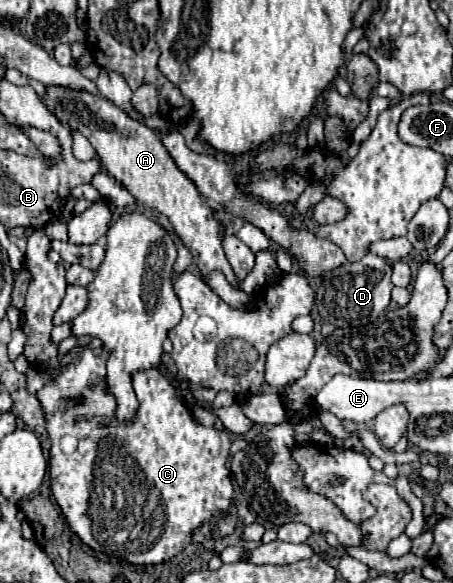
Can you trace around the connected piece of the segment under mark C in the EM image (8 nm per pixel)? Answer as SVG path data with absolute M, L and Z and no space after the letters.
M83 348L79 350L73 360L59 370L59 374L55 374L39 392L37 392L37 400L41 404L43 410L43 418L45 418L45 428L49 432L51 438L51 458L49 458L49 476L51 476L51 490L53 496L57 500L57 504L61 506L63 516L67 518L71 530L93 550L99 552L117 552L119 556L123 556L127 562L131 564L157 564L157 562L167 562L173 556L177 556L191 540L191 532L201 526L203 522L207 522L211 516L219 516L221 512L227 512L227 508L233 502L233 486L231 486L231 476L229 470L225 466L227 458L229 458L229 434L225 430L215 430L215 428L205 428L201 426L197 420L193 420L191 410L185 406L185 402L181 402L181 398L177 398L177 390L175 386L157 370L157 368L149 368L149 370L137 370L131 378L133 378L133 390L137 394L137 402L139 408L133 416L133 420L129 424L121 424L117 418L117 400L111 394L109 386L107 386L107 358L109 358L109 350L107 348Z

